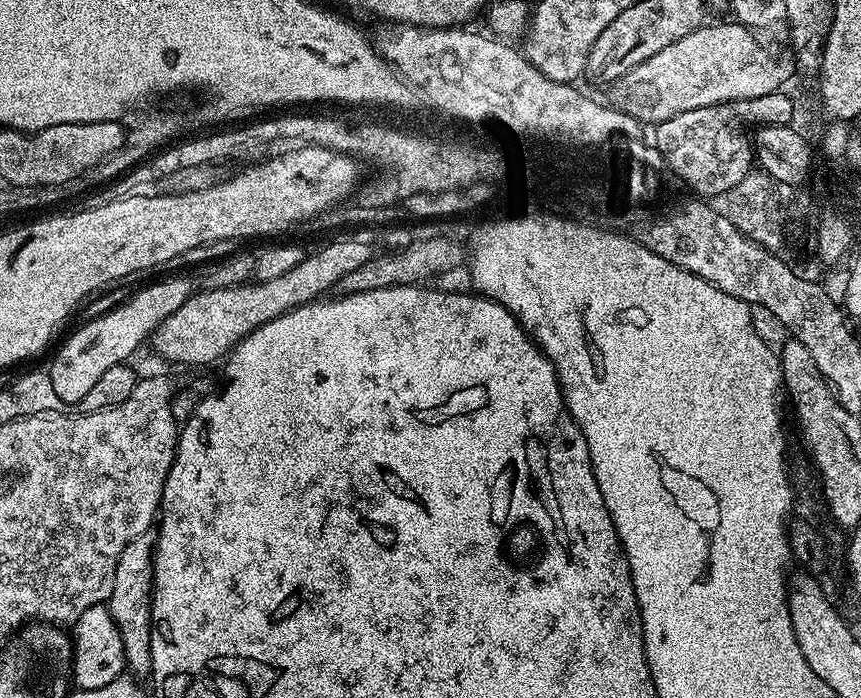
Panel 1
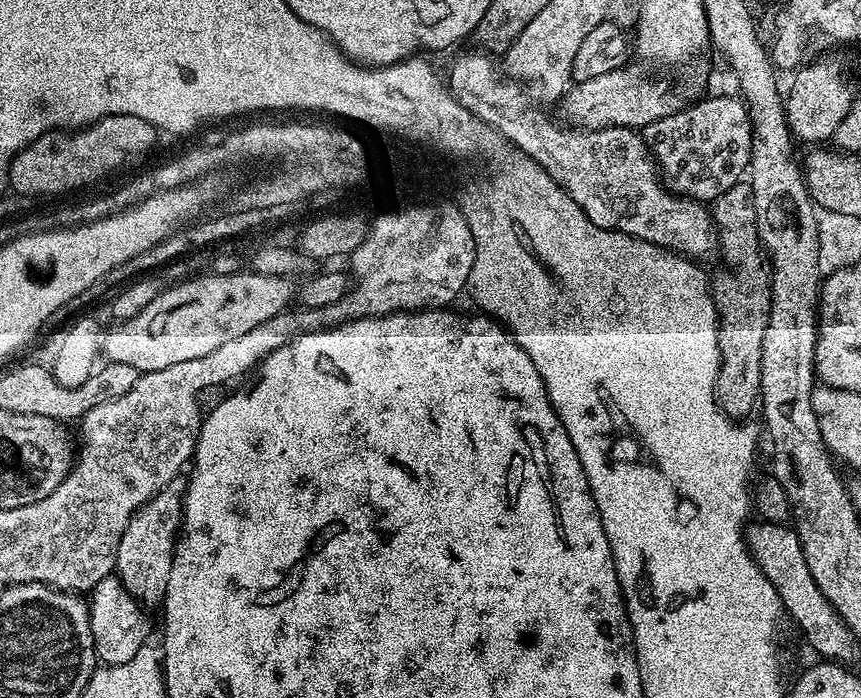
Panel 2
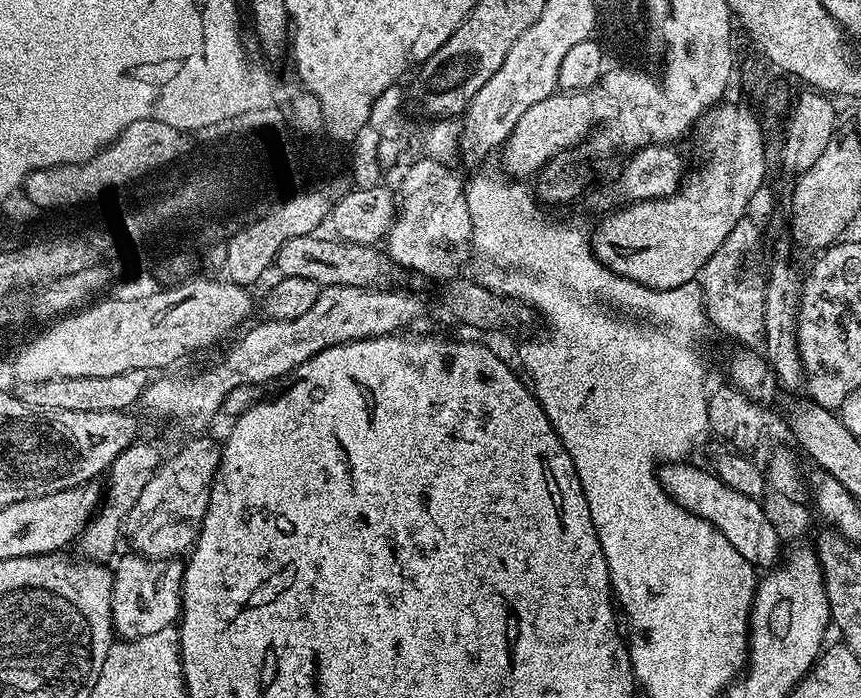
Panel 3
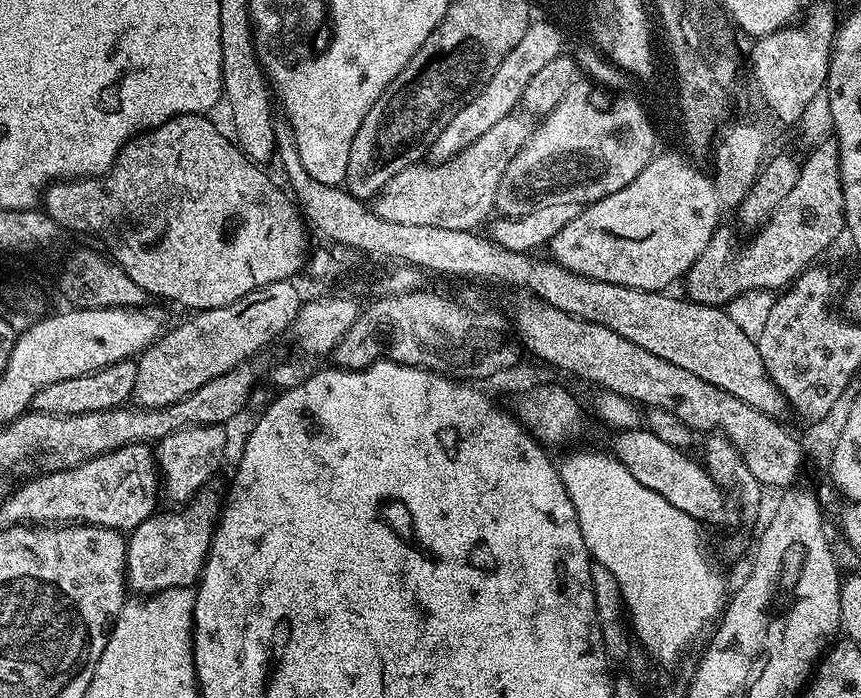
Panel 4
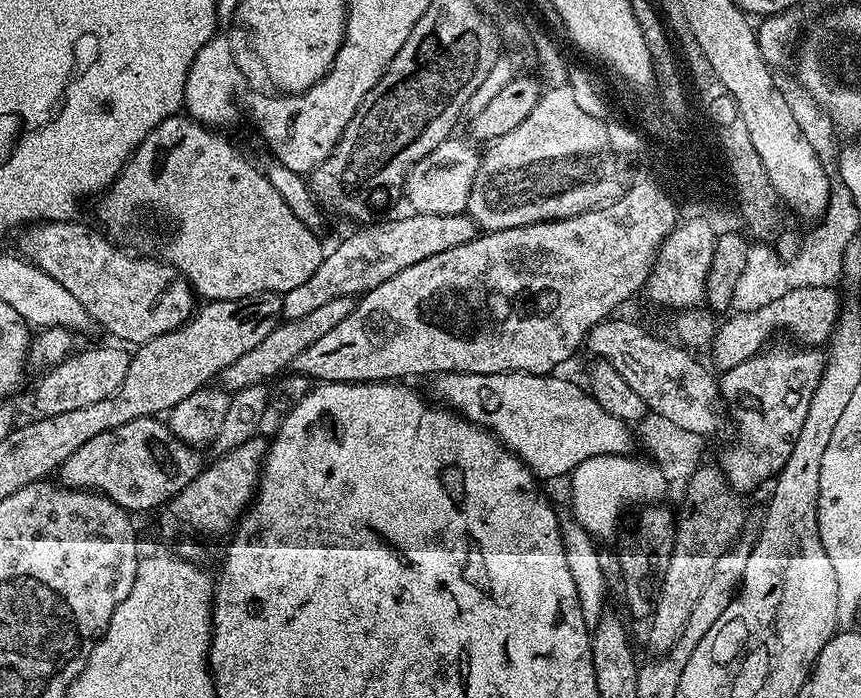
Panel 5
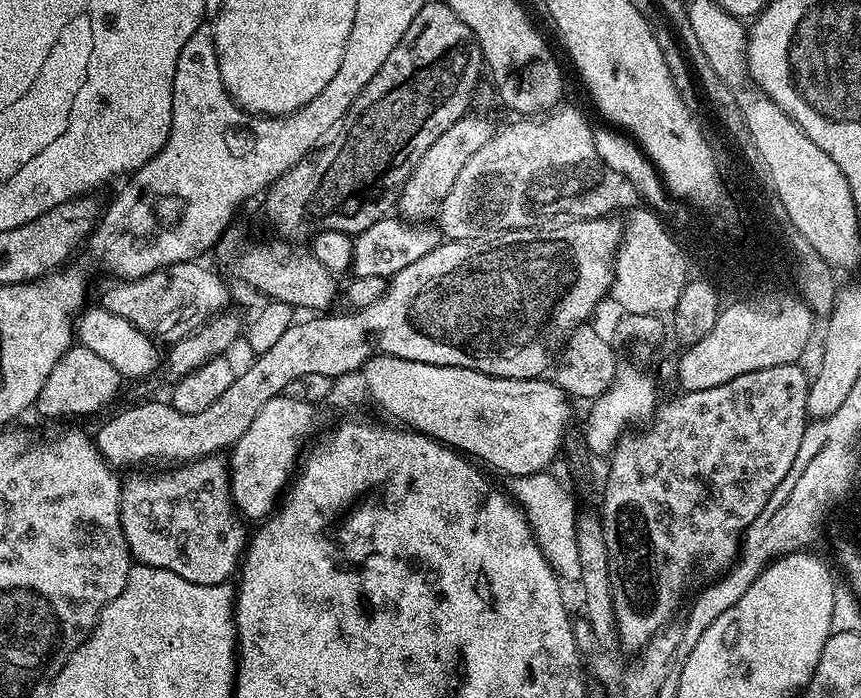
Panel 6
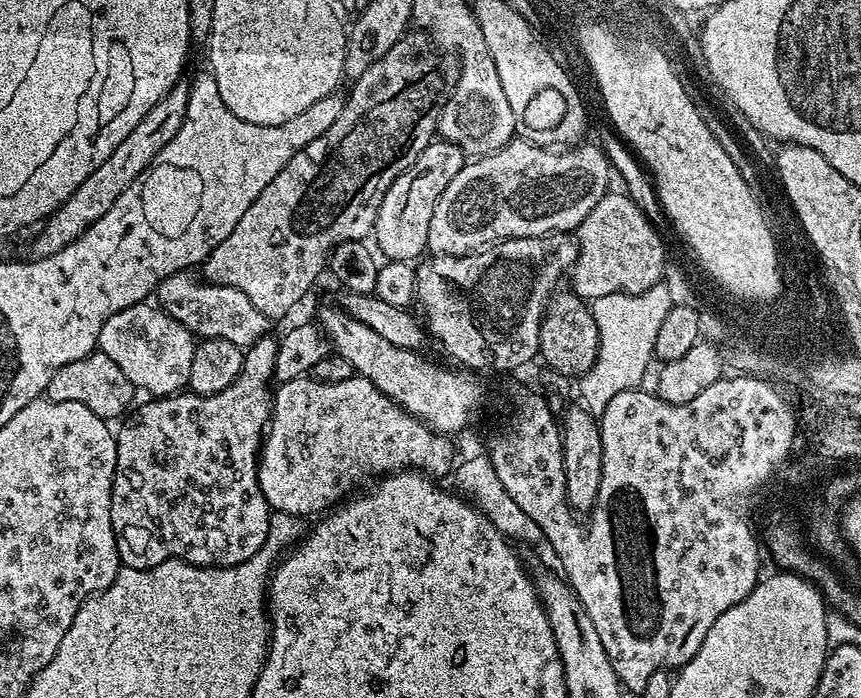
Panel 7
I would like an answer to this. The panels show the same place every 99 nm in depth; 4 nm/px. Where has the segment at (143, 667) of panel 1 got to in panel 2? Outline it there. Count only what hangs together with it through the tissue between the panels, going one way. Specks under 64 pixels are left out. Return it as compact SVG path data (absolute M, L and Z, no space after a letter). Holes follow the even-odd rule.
M183 479L171 480L167 486L135 512L118 542L115 575L120 577L122 586L141 605L159 605L164 599L166 582L170 578L172 554L180 535L184 518L184 493L186 484Z

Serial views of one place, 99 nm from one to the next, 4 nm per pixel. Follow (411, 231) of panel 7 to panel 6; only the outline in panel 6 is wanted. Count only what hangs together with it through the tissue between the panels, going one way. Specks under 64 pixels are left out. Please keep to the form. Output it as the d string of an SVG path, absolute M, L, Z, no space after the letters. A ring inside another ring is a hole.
M466 114L458 122L454 122L454 126L450 126L450 130L446 130L446 134L442 134L442 138L438 138L438 142L434 142L434 146L430 146L426 154L422 154L418 166L414 166L398 197L398 212L405 221L431 221L439 213L446 194L450 194L450 186L454 186L458 174L462 174L462 166L470 162L470 158L481 146L490 142L494 124L484 116L472 115Z

